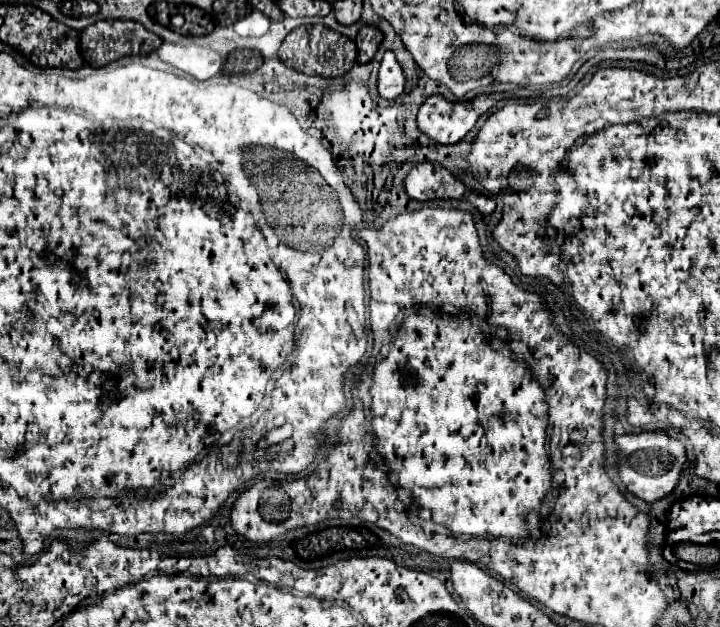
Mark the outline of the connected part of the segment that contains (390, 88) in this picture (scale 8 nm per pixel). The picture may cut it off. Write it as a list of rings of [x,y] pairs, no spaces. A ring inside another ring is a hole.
[[[386,52],[380,64],[380,74],[378,74],[378,92],[382,98],[386,100],[394,100],[396,96],[400,96],[404,92],[406,86],[406,78],[404,72],[394,56],[394,52]]]

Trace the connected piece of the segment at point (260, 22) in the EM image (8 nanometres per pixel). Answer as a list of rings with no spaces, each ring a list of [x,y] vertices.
[[[254,10],[252,14],[244,16],[234,24],[234,30],[240,36],[264,36],[270,28],[270,18],[266,18],[262,12]]]

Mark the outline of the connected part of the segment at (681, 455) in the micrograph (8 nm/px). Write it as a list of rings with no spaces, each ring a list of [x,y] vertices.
[[[662,430],[616,436],[616,442],[620,446],[620,462],[618,462],[620,478],[630,490],[630,494],[634,494],[644,502],[656,502],[670,496],[676,490],[682,466],[686,464],[684,442],[670,438]]]

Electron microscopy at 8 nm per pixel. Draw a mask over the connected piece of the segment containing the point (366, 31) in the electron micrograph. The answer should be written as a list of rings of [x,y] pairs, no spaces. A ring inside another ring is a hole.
[[[362,26],[358,36],[356,36],[358,64],[370,62],[376,56],[380,42],[382,42],[382,32],[376,26]]]

